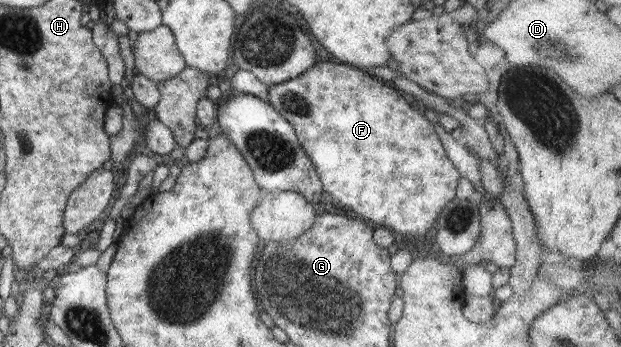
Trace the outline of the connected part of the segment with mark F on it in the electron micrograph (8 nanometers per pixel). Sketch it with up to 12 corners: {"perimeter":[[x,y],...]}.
{"perimeter":[[315,62],[267,87],[321,188],[422,240],[460,173],[396,89]]}

